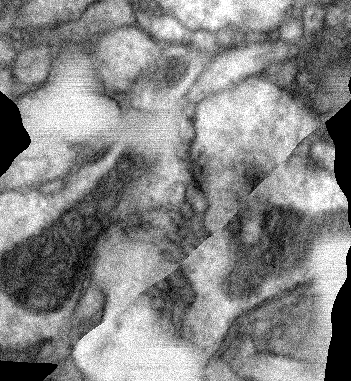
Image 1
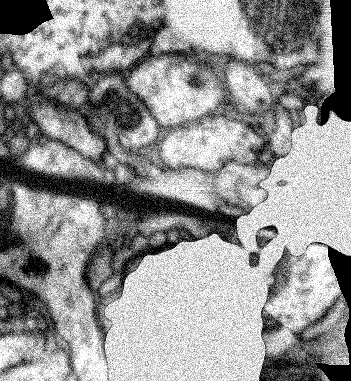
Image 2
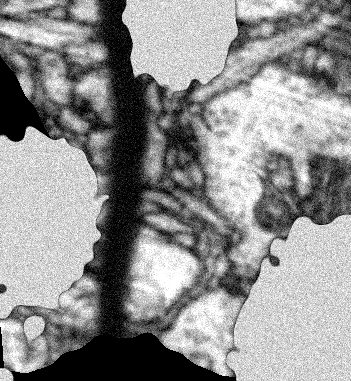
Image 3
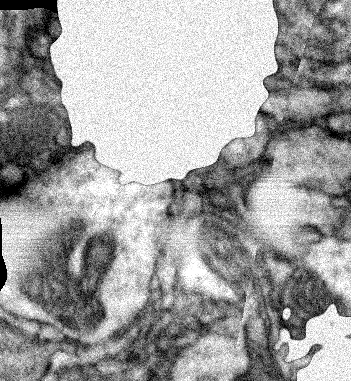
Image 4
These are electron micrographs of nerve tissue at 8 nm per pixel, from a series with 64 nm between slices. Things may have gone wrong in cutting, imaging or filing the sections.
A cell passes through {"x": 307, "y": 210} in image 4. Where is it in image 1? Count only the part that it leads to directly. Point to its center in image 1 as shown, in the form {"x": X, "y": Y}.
{"x": 27, "y": 166}

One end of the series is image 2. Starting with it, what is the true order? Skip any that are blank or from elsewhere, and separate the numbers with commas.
2, 1, 3, 4

